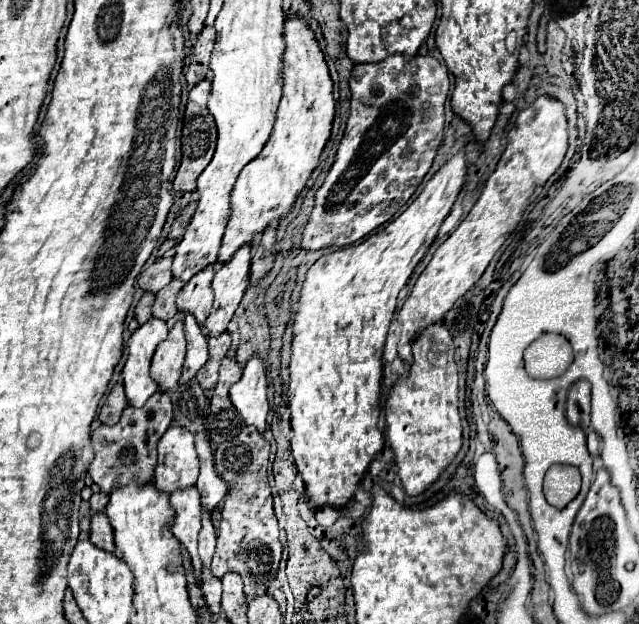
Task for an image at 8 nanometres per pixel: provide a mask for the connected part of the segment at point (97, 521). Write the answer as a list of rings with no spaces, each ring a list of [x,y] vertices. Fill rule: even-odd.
[[[96,513],[92,517],[92,529],[90,529],[90,541],[104,551],[114,551],[114,533],[108,517],[104,513]]]

